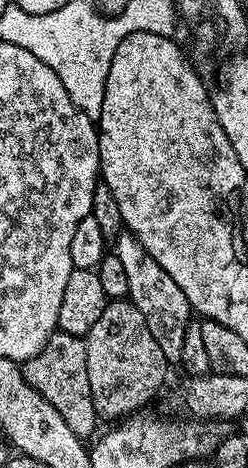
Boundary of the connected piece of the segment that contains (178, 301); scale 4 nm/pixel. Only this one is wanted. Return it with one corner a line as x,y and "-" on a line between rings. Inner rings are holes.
123,230
113,242
113,253
119,256
126,271
128,284
127,298
143,315
151,336
163,351
163,356
171,364
178,363
182,356
186,328
191,325
193,309
179,284
164,272
155,258
147,253
138,240
129,231

